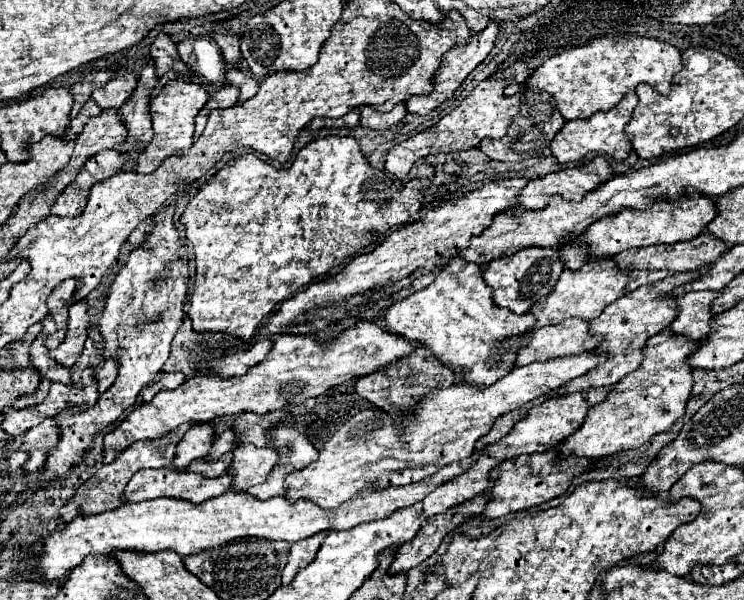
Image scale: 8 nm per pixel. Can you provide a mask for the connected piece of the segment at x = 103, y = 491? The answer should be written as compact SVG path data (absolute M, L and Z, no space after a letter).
M140 440L134 442L132 446L128 446L122 454L118 454L118 458L112 464L104 464L86 484L82 484L76 490L76 496L62 506L62 520L70 522L76 516L90 516L90 514L100 514L100 512L108 512L114 510L122 504L122 492L124 486L130 482L130 478L144 468L166 468L172 466L172 458L168 458L168 452L162 452L162 446L152 446L152 440Z

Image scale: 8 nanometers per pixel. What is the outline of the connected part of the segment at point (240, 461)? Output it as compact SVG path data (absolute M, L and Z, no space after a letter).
M238 444L234 448L234 460L226 474L232 476L232 490L246 492L250 486L262 484L274 464L278 454L274 448L258 448L254 444Z

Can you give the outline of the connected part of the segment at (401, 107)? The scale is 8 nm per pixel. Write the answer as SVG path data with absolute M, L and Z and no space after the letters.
M398 104L386 114L374 112L374 108L370 108L370 106L362 106L360 108L360 124L364 128L372 128L372 130L378 130L378 132L390 128L392 124L396 124L404 116L406 116L406 104Z

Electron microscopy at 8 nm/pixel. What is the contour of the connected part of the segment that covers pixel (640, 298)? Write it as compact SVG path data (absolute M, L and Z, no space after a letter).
M678 272L672 276L666 276L660 282L646 284L642 288L636 288L610 306L606 306L604 314L598 316L598 320L590 322L592 334L602 334L604 342L596 350L604 350L610 356L610 366L598 366L590 374L580 378L580 390L584 388L598 388L598 386L612 386L632 370L636 370L642 364L642 348L646 346L646 338L652 338L654 334L662 332L674 318L678 316L678 304L676 298L670 296L670 292L686 282L692 282L694 278L700 278L702 272Z

